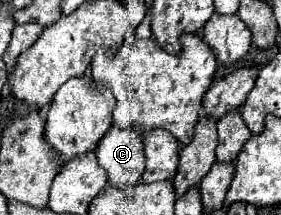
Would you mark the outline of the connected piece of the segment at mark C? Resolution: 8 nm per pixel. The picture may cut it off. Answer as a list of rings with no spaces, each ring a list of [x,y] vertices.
[[[113,125],[99,141],[95,153],[99,165],[107,171],[111,185],[125,189],[141,179],[143,143],[135,129],[121,129],[119,125]]]

